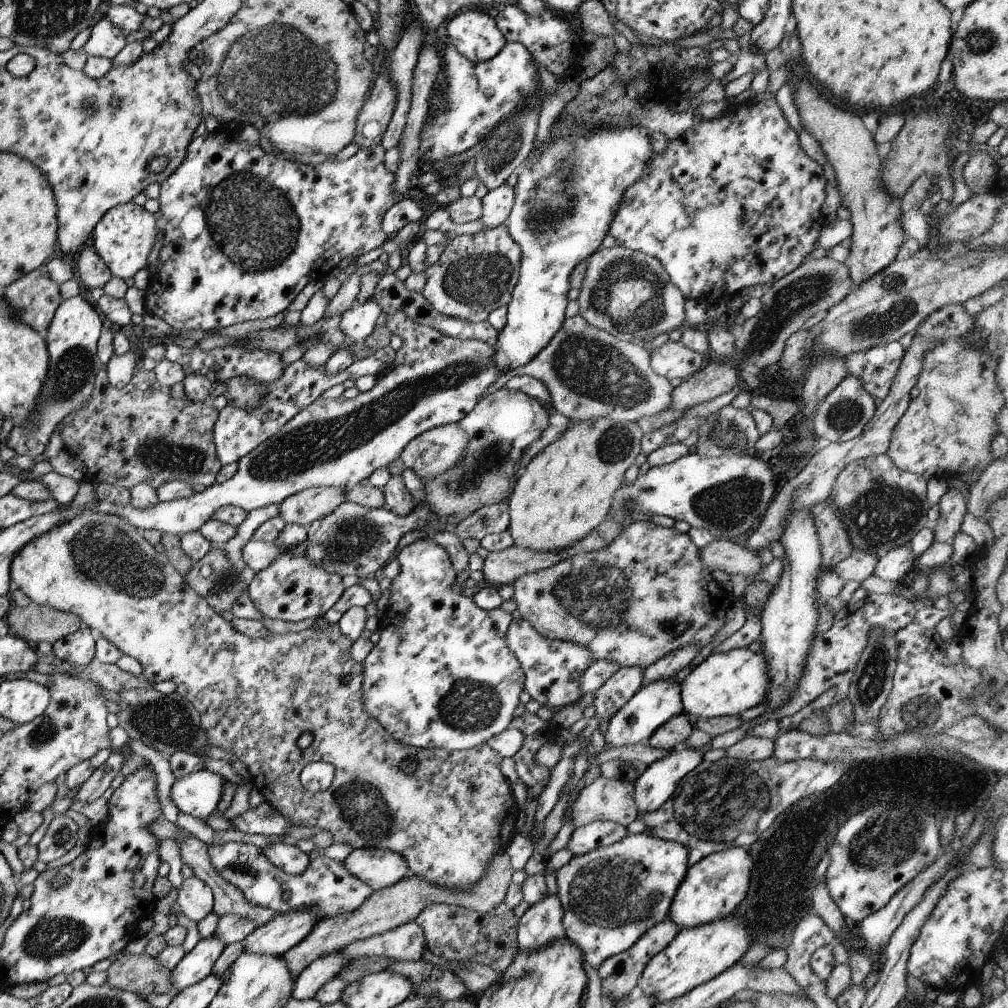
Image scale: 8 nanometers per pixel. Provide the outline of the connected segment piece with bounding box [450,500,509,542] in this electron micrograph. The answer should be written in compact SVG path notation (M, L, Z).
M501 500L487 503L460 520L451 532L462 542L482 539L491 533L499 534L508 528L508 504Z

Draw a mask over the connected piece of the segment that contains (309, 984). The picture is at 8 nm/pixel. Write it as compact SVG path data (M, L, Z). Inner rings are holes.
M339 951L315 957L315 960L312 960L296 976L290 992L291 998L299 1000L313 999L315 993L333 977L337 977L350 960Z

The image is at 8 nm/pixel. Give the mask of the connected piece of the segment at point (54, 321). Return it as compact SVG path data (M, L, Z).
M80 295L61 301L56 306L44 336L48 354L45 380L34 400L32 412L29 411L25 420L11 426L5 440L6 447L15 454L25 454L32 459L41 455L57 424L89 402L95 375L102 365L96 357L96 342L104 325L99 318L100 313Z

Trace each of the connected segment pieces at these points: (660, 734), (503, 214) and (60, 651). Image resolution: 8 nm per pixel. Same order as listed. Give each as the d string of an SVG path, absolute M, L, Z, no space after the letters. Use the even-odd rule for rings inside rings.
M681 712L657 727L644 744L651 748L663 748L663 750L671 751L683 743L692 732L691 728L692 719L685 712Z
M507 183L487 191L481 201L480 221L487 229L495 228L505 223L515 202L514 188Z
M82 626L52 643L51 654L70 665L85 666L94 659L95 637L89 627Z

